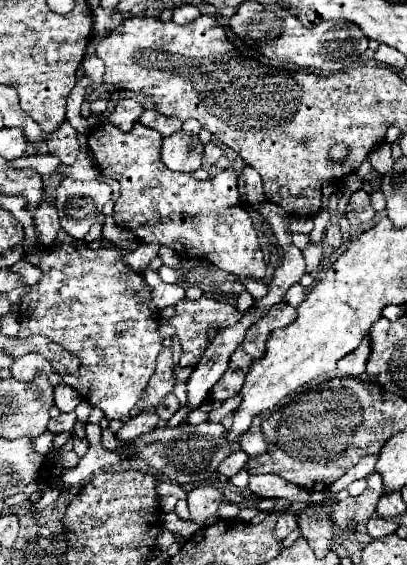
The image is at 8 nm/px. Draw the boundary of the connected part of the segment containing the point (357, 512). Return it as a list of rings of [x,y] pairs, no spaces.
[[[372,472],[366,478],[366,482],[368,482],[366,490],[358,496],[350,496],[348,490],[340,490],[338,494],[330,494],[338,502],[332,518],[342,534],[346,530],[350,530],[352,524],[356,524],[356,526],[366,524],[374,516],[374,508],[380,498],[380,476],[376,476]]]

